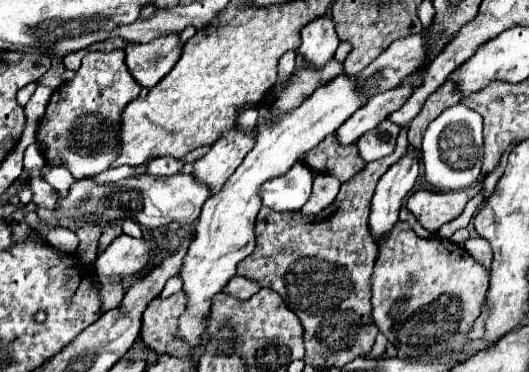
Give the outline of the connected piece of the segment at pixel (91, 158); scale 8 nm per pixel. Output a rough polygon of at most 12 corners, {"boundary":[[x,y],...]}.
{"boundary":[[87,52],[39,120],[73,178],[111,168],[141,86],[125,52]]}

